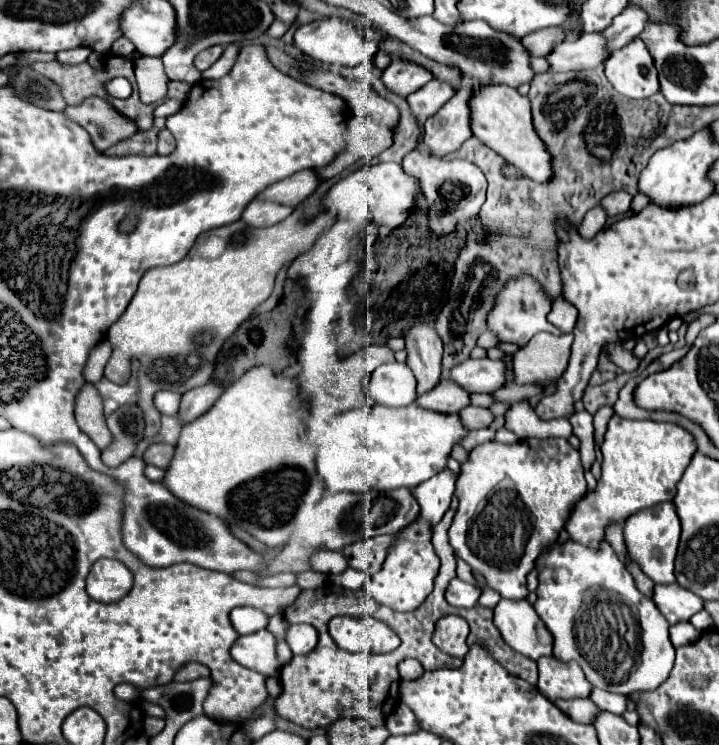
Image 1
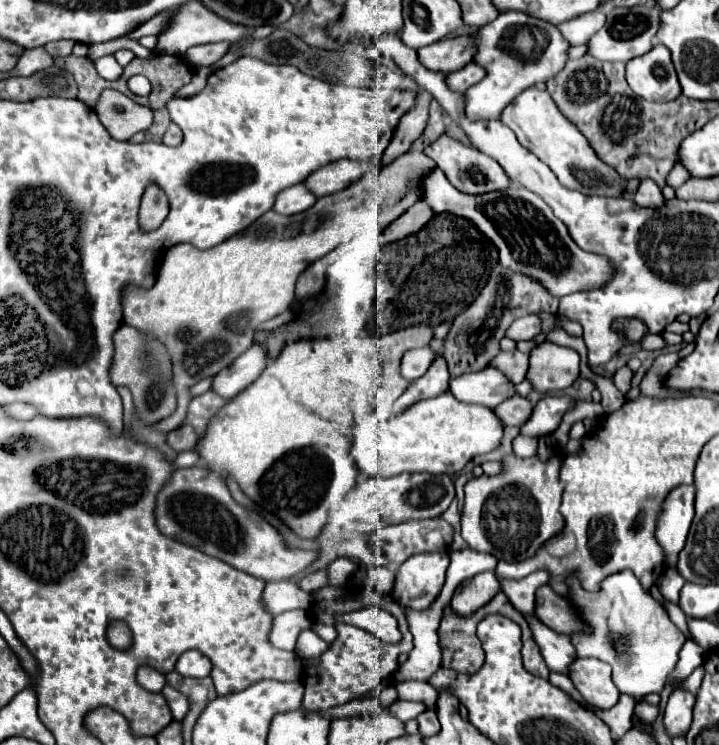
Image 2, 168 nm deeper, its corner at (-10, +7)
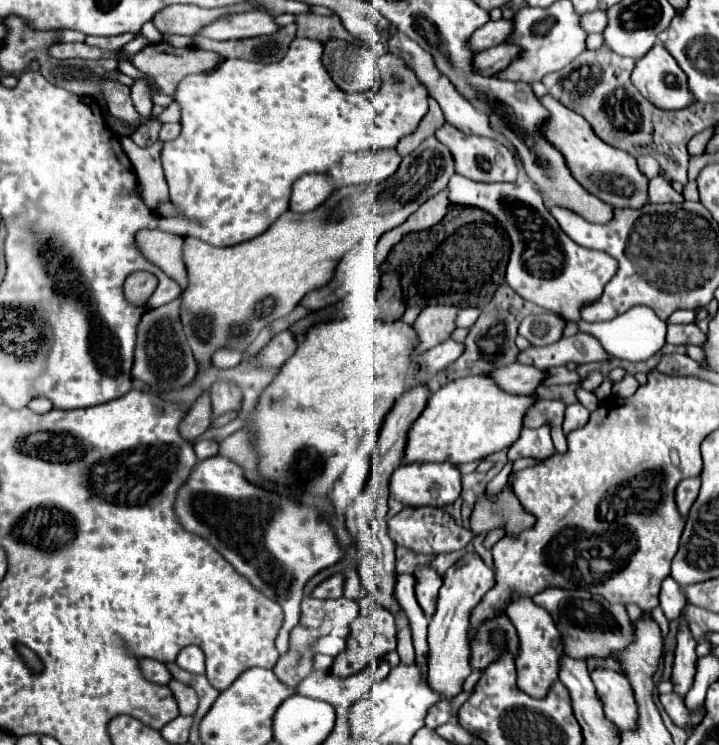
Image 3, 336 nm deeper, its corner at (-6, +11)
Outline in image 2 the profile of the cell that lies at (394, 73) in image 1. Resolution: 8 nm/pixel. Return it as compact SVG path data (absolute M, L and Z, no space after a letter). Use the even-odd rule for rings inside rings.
M459 35L427 45L417 53L419 53L419 61L423 61L427 69L435 69L439 73L453 73L455 69L461 69L463 65L473 61L477 53L477 45L471 37Z

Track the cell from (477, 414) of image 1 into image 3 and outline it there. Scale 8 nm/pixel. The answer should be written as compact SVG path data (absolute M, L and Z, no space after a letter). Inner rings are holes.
M535 399L531 409L527 409L527 417L523 419L525 427L539 427L543 423L549 421L551 425L551 437L553 437L553 445L557 453L565 453L567 451L567 439L563 435L563 411L565 411L565 403L563 401L553 401L553 399Z

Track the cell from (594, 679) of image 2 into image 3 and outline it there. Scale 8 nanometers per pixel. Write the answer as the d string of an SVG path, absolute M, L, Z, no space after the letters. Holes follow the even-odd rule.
M605 667L593 669L591 679L599 693L599 699L603 701L607 719L619 729L633 729L637 721L637 705L629 681L621 673Z

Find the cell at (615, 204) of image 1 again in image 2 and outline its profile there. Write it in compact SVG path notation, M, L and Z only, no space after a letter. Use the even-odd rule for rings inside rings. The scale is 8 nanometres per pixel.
M643 179L633 201L637 205L643 205L643 207L659 207L659 205L665 205L665 197L661 193L661 187L655 183L655 181L649 181L649 179Z

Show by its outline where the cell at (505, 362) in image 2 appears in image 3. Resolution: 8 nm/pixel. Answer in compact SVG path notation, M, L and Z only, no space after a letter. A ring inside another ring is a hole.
M577 333L573 337L563 337L561 341L547 347L529 347L519 351L517 363L535 365L537 369L559 367L569 361L575 363L591 363L591 361L607 361L609 355L603 351L599 341L589 333Z

